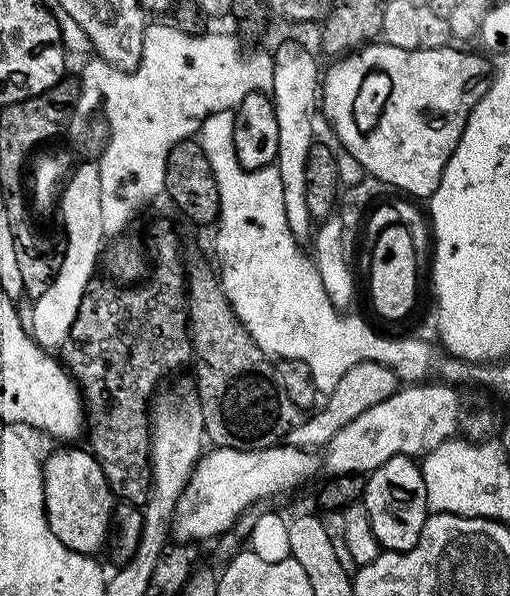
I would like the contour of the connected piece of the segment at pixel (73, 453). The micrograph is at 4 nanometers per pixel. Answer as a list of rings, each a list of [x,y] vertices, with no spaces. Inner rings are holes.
[[[59,446],[48,460],[42,461],[45,514],[49,530],[69,550],[91,556],[107,542],[107,531],[111,525],[113,497],[101,466],[90,451],[83,452],[79,446]]]

